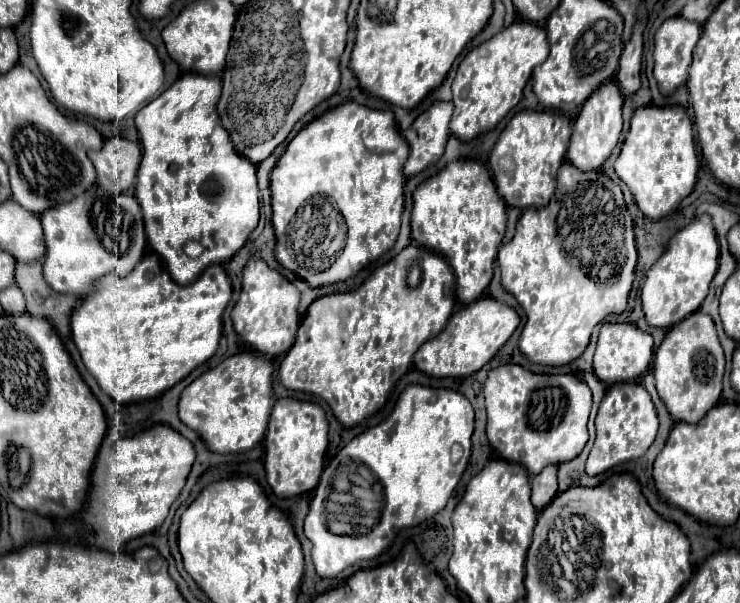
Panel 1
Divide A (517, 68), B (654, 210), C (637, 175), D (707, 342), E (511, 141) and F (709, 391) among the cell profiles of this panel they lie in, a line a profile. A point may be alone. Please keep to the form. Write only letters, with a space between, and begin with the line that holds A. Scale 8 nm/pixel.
A
B C
D F
E

